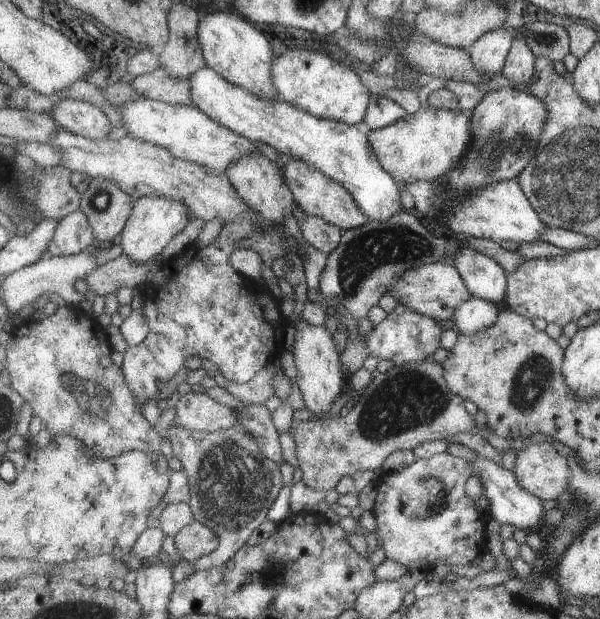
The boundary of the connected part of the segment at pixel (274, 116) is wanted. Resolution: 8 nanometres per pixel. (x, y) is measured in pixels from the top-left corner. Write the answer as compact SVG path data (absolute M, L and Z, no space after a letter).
M203 67L190 77L192 84L193 105L206 112L213 120L219 121L223 126L273 147L278 153L286 153L293 158L307 162L308 165L318 168L322 173L340 182L354 196L363 212L370 216L370 220L387 220L396 212L401 211L401 188L399 182L386 171L379 162L378 154L371 146L367 128L363 125L350 125L343 121L313 116L310 112L296 107L290 102L277 99L264 99L244 86L233 84L222 77L215 69Z

